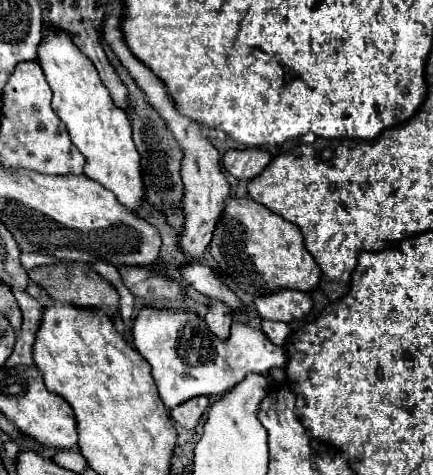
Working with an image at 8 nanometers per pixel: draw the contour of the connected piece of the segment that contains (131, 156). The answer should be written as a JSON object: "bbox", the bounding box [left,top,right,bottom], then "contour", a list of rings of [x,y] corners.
{"bbox":[38,31,146,213],"contour":[[[44,31],[44,39],[38,47],[38,63],[54,91],[54,113],[66,125],[72,143],[86,157],[84,175],[98,181],[104,189],[110,189],[128,211],[138,213],[146,201],[146,185],[140,173],[140,153],[132,139],[132,125],[126,113],[112,105],[96,67],[72,45],[70,37],[60,31]]]}

